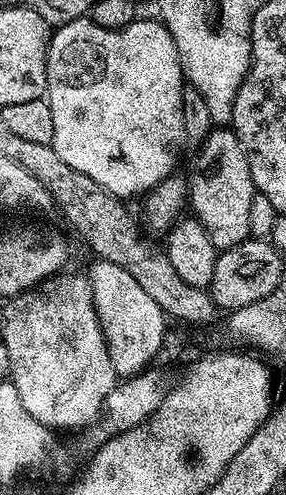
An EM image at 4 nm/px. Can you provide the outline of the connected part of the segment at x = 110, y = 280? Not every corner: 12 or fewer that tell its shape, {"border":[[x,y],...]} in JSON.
{"border":[[130,272],[91,273],[118,379],[156,359],[166,314]]}

